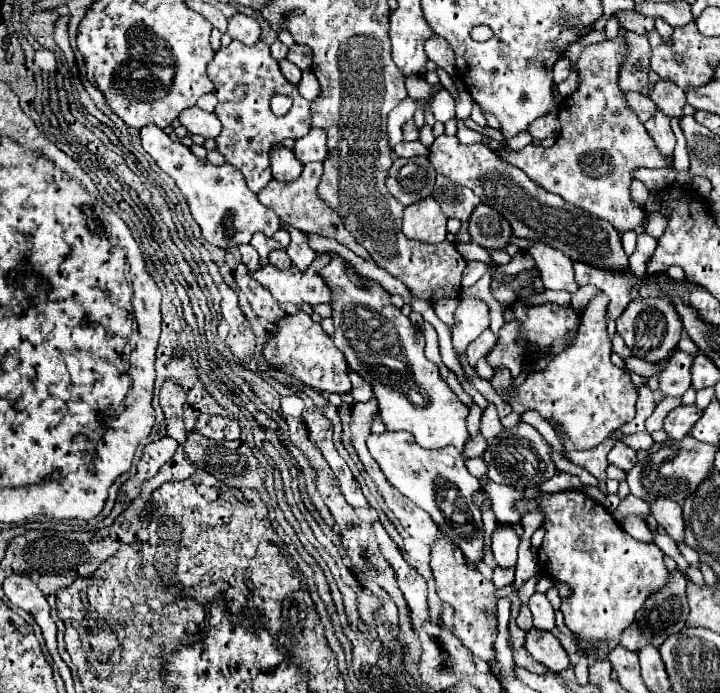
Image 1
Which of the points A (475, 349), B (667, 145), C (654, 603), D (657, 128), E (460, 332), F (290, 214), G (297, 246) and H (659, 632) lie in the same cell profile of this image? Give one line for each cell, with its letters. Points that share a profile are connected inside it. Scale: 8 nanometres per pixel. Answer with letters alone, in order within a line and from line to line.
A
B D
C H
E
F
G

